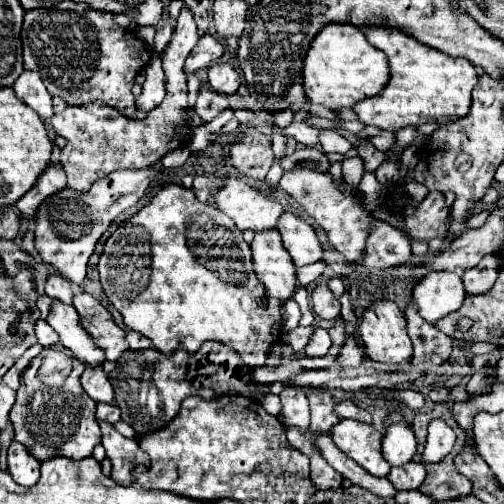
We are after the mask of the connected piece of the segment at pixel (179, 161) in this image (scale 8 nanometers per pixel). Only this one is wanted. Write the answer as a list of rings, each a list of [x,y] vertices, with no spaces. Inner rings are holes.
[[[182,147],[182,149],[176,149],[172,153],[168,153],[164,157],[164,167],[166,169],[176,169],[176,167],[182,167],[186,163],[186,159],[190,157],[190,149],[188,147]]]

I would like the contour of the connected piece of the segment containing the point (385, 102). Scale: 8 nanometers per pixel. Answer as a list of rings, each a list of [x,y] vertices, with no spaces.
[[[366,27],[362,31],[374,47],[390,55],[392,69],[390,83],[380,95],[358,101],[354,105],[354,111],[360,119],[364,119],[364,125],[374,125],[386,131],[398,131],[400,127],[422,125],[428,121],[446,125],[468,115],[472,101],[470,93],[478,83],[476,69],[470,61],[444,55],[438,49],[430,49],[428,45],[414,41],[398,29]]]

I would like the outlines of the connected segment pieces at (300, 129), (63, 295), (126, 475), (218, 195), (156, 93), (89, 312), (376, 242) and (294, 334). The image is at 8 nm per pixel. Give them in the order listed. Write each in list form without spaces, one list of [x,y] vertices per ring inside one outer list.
[[[308,121],[304,123],[292,122],[286,129],[287,136],[294,137],[298,143],[304,143],[308,147],[316,145],[318,143],[318,135],[320,135],[320,129],[314,129]]]
[[[52,275],[46,281],[46,295],[50,299],[54,299],[54,301],[62,301],[62,303],[70,305],[72,303],[72,297],[74,297],[74,291],[72,291],[70,283],[64,277]]]
[[[100,423],[100,429],[106,457],[112,461],[114,481],[120,485],[130,485],[136,465],[150,465],[150,457],[146,457],[136,439],[122,437],[110,423]]]
[[[242,177],[226,179],[224,185],[208,197],[208,203],[210,207],[226,213],[240,231],[274,229],[278,217],[284,213],[278,201],[268,199],[264,193],[250,187]]]
[[[158,55],[152,57],[152,61],[146,67],[146,81],[144,81],[142,95],[136,97],[136,109],[140,111],[152,111],[158,101],[164,99],[164,71],[162,61]]]
[[[78,293],[74,297],[74,305],[86,307],[86,331],[92,335],[92,339],[104,349],[108,361],[116,361],[126,349],[126,333],[114,323],[112,315],[106,307],[100,305],[98,299],[90,297],[88,293]]]
[[[374,219],[370,225],[370,237],[366,239],[366,253],[362,261],[354,261],[366,269],[390,269],[406,263],[412,257],[410,239],[400,229]]]
[[[310,325],[310,327],[296,327],[296,329],[292,329],[288,335],[284,335],[284,341],[286,341],[288,345],[292,345],[294,351],[302,351],[302,349],[306,347],[310,335],[314,333],[314,329],[316,329],[314,325]]]

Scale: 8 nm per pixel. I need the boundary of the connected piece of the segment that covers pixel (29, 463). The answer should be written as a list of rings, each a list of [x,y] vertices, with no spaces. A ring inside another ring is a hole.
[[[12,441],[8,447],[8,471],[16,483],[32,487],[40,477],[40,461],[34,459],[24,445]]]

